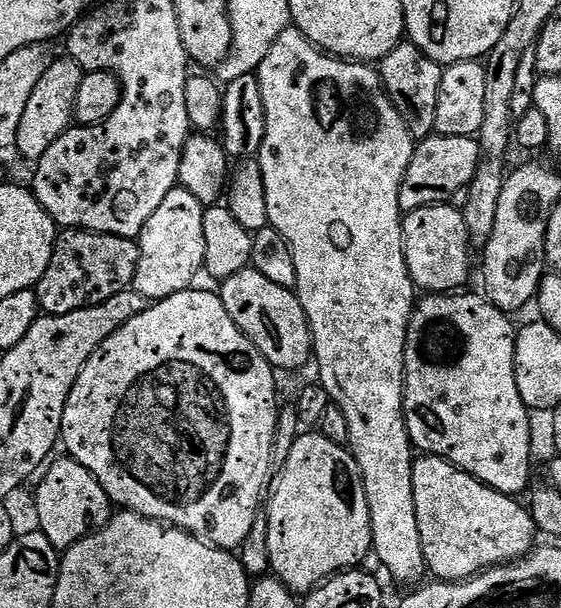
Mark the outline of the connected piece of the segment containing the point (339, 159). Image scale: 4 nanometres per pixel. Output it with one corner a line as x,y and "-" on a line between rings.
285,28
279,38
267,50
267,56
255,73
259,82
259,90
263,94
263,110
265,111
265,133
261,143
261,151
255,159
261,165
263,186
267,190
267,214
269,223
287,242
291,250
291,258
295,258
295,274
297,275
296,294
303,310
307,314
309,333
313,335
313,356
317,360
319,383
327,390
330,401
343,410
350,428
348,447
353,453
353,461
361,472
363,490
366,491
370,506
370,526
373,535
372,555
401,584
413,584
424,581
427,576
423,542
419,538
419,518
415,514
415,486
413,485
413,462
415,449
409,443
409,431
405,425
405,343
407,342
407,326
409,316
415,307
415,285
409,277
405,261
405,239
401,233
403,213
399,206
399,190
403,178
407,174
407,166
413,157
415,141
409,128
403,122
399,110
391,102
381,85
381,73
376,67
356,60
342,60
320,48
308,40
298,28

